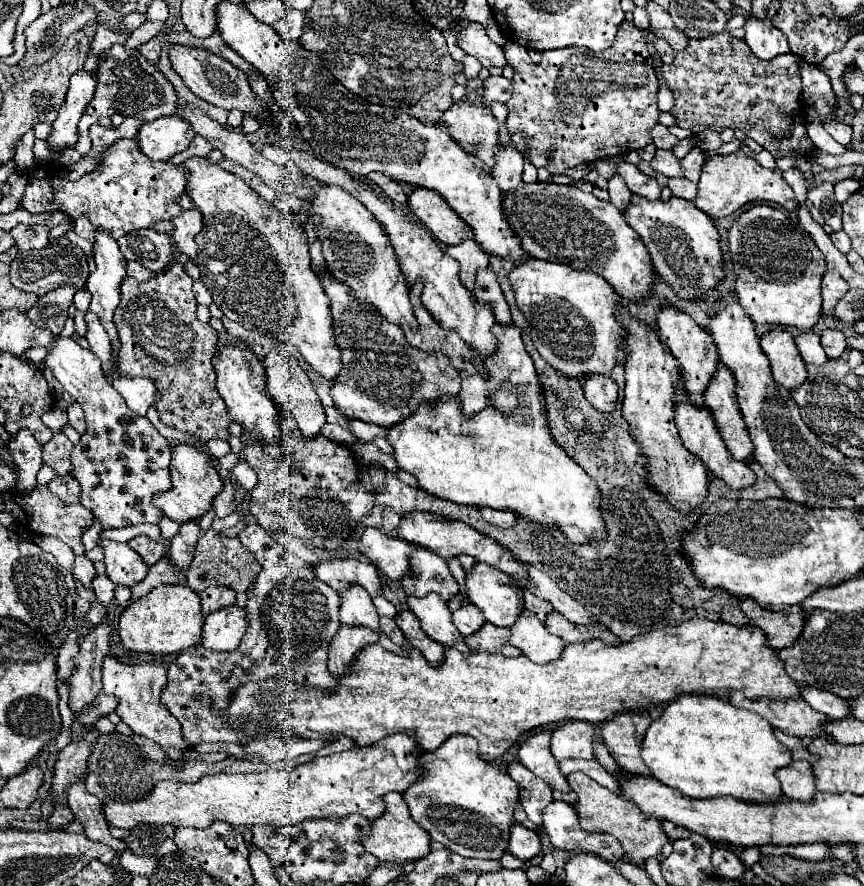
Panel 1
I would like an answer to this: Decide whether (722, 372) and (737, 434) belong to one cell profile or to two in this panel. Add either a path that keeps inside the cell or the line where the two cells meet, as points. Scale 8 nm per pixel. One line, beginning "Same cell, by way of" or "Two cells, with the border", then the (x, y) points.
Same cell, by way of (730, 409)

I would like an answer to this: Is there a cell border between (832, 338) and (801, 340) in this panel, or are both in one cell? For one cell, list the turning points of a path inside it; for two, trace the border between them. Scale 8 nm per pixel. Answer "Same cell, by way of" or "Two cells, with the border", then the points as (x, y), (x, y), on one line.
Two cells, with the border (819, 333), (820, 342), (822, 343), (823, 349), (825, 350), (828, 360)

